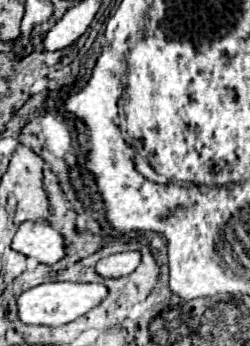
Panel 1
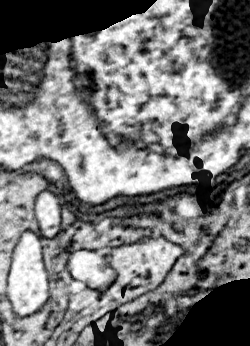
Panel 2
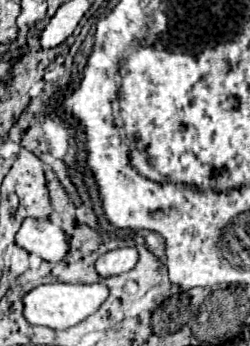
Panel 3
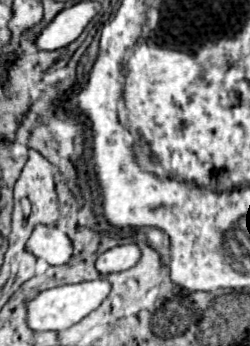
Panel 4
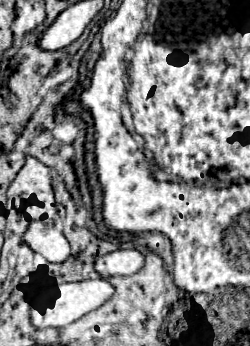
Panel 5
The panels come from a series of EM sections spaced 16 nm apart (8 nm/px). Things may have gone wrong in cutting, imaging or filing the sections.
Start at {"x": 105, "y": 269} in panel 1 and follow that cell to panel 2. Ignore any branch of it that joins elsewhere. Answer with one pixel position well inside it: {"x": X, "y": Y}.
{"x": 46, "y": 207}

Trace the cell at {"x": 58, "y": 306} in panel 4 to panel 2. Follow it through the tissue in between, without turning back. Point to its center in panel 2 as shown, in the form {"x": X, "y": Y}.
{"x": 27, "y": 288}

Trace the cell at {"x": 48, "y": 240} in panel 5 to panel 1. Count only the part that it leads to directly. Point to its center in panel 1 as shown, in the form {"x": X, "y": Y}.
{"x": 39, "y": 241}

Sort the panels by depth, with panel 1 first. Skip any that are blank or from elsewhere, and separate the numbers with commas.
1, 3, 4, 5, 2

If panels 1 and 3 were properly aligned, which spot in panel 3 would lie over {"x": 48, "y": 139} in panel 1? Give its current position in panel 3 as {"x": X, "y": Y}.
{"x": 47, "y": 143}

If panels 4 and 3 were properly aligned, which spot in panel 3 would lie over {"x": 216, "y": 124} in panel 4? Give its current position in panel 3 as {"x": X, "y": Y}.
{"x": 217, "y": 126}

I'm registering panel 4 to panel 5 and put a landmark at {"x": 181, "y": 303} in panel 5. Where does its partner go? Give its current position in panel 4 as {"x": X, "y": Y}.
{"x": 177, "y": 296}

